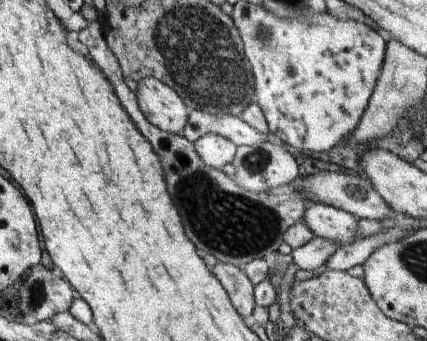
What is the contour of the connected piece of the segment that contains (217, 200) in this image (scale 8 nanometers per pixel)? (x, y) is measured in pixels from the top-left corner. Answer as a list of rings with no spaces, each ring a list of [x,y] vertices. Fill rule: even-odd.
[[[98,19],[90,21],[88,27],[79,32],[78,37],[88,48],[94,64],[114,87],[118,101],[133,120],[135,127],[148,139],[148,143],[151,143],[156,157],[160,157],[166,189],[170,191],[176,207],[180,207],[180,217],[186,225],[186,235],[198,247],[200,255],[210,253],[218,262],[233,264],[243,269],[251,261],[269,259],[275,252],[279,252],[286,231],[292,225],[303,221],[303,213],[308,209],[310,197],[306,197],[299,188],[281,195],[250,192],[238,187],[231,177],[220,170],[206,165],[198,156],[195,145],[186,137],[167,133],[146,120],[138,106],[137,96],[127,87],[121,66],[108,48],[104,30]]]

